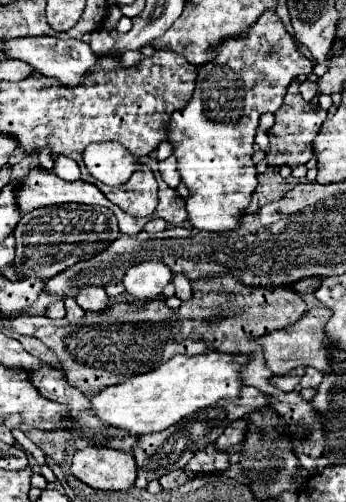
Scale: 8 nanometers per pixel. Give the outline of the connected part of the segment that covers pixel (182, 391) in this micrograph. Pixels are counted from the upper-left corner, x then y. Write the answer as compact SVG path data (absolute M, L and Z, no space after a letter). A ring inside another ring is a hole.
M210 350L198 356L178 354L148 374L140 374L128 378L122 384L104 388L92 398L92 410L106 426L128 430L134 436L162 432L188 414L212 406L218 400L234 402L240 398L240 368L246 366L248 360L250 356L246 354L226 354L218 350Z

